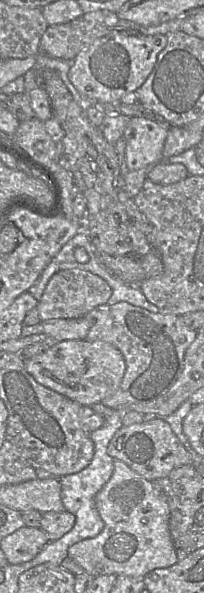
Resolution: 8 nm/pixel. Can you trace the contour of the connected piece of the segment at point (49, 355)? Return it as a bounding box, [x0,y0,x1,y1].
[24,340,126,406]

